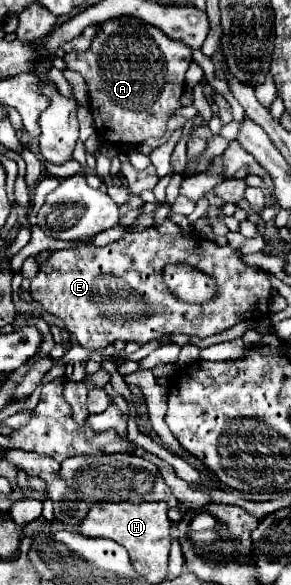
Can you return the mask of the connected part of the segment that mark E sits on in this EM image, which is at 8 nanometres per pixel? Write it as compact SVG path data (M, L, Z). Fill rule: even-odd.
M149 226L143 232L129 234L105 248L85 246L77 250L51 252L49 260L39 266L39 274L31 280L31 296L37 302L41 302L49 314L65 322L67 330L71 332L71 336L79 346L93 352L117 340L145 344L149 340L157 340L167 334L187 334L187 336L207 338L235 326L239 320L265 318L269 314L269 292L273 286L271 278L273 278L271 272L243 262L243 254L231 246L219 246L213 240L207 240L197 234L163 236L155 226ZM179 262L193 264L195 268L211 274L217 280L221 294L211 304L205 306L193 306L175 300L175 296L167 290L161 278L161 270L165 268L165 264L179 264Z

